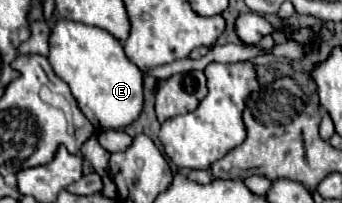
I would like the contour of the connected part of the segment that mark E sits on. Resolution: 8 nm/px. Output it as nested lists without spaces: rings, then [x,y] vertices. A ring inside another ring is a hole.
[[[59,19],[51,27],[49,63],[59,79],[63,79],[83,115],[93,123],[95,131],[119,129],[133,123],[143,109],[143,73],[125,55],[119,39],[111,33],[77,21]]]

